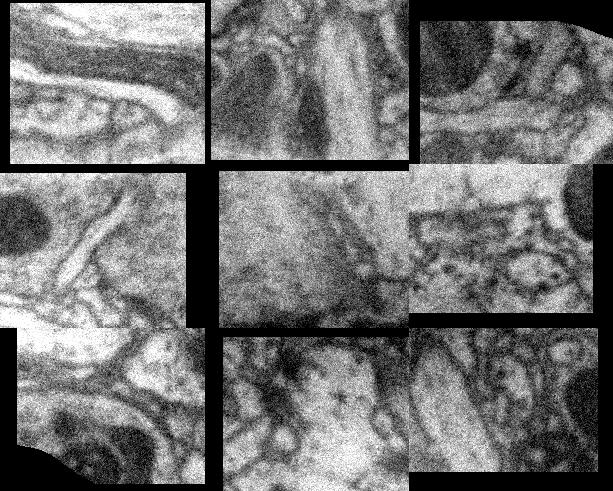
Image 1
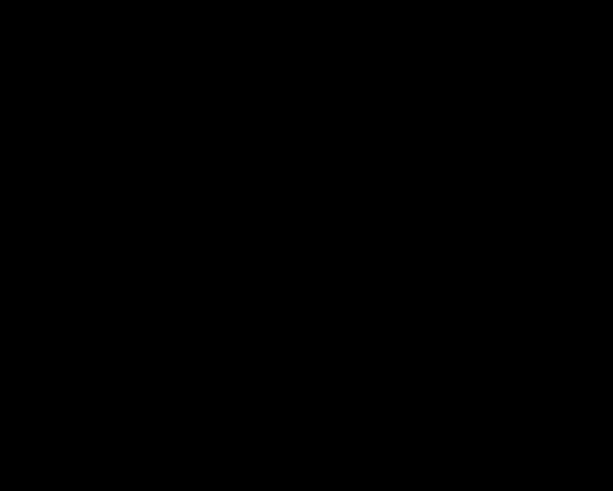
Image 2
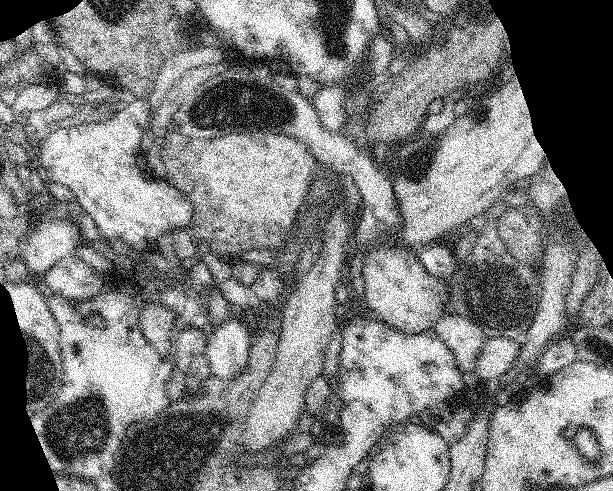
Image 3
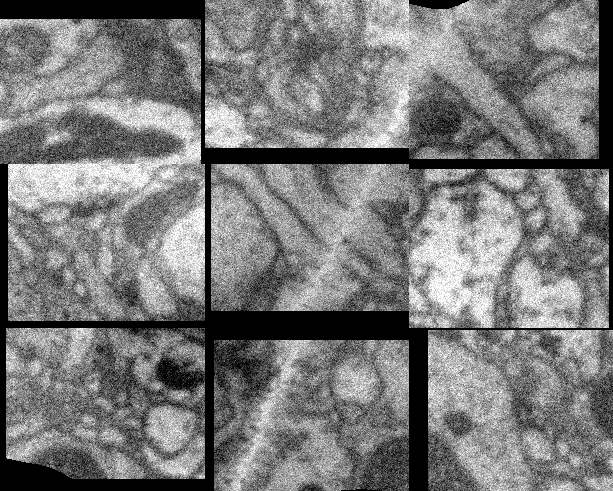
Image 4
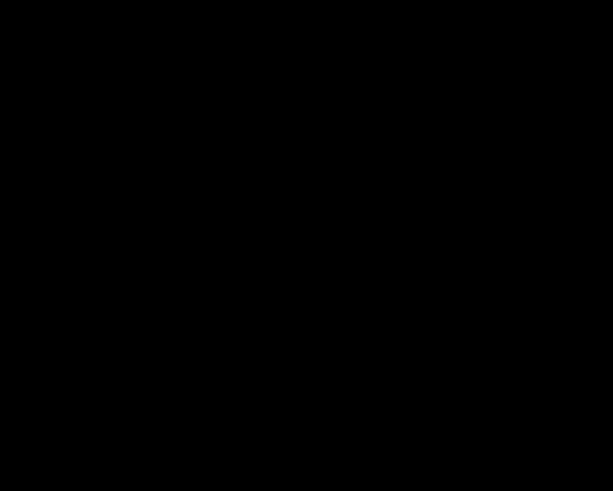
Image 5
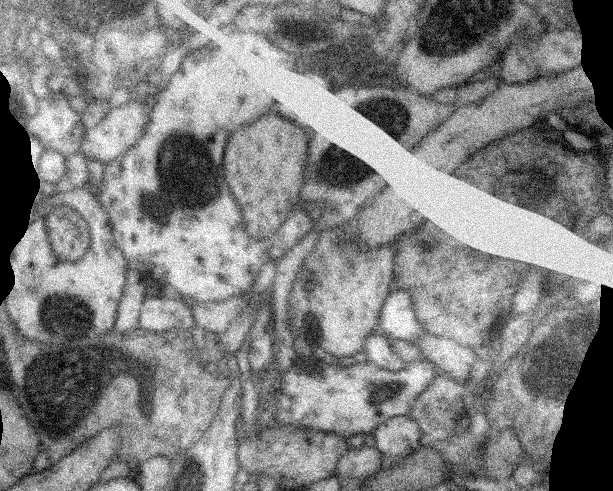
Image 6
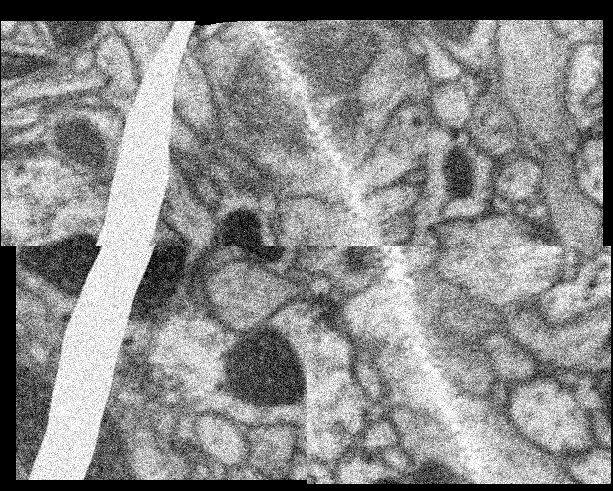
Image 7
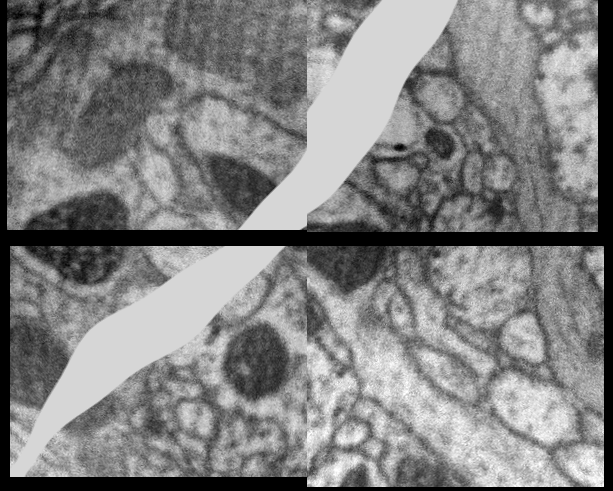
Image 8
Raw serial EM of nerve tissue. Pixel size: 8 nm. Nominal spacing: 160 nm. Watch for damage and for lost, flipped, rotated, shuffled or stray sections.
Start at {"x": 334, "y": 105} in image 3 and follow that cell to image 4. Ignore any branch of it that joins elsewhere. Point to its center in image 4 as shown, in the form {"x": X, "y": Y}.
{"x": 308, "y": 258}

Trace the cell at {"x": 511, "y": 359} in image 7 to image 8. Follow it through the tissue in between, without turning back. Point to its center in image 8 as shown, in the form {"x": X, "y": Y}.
{"x": 430, "y": 312}

